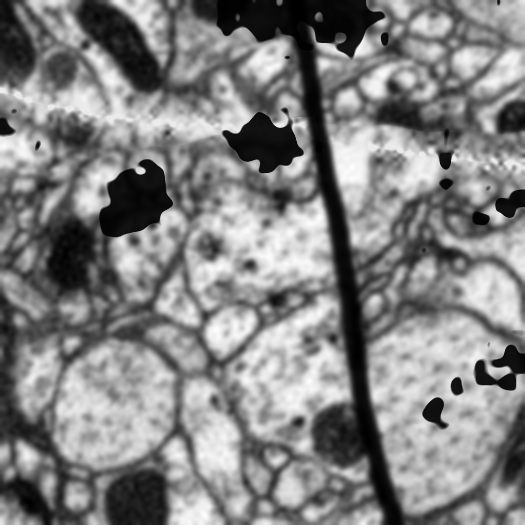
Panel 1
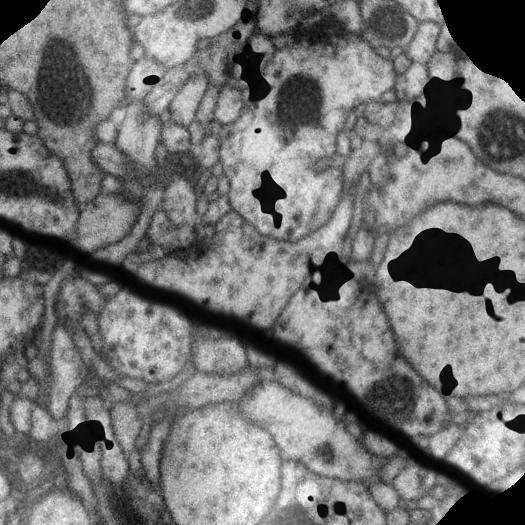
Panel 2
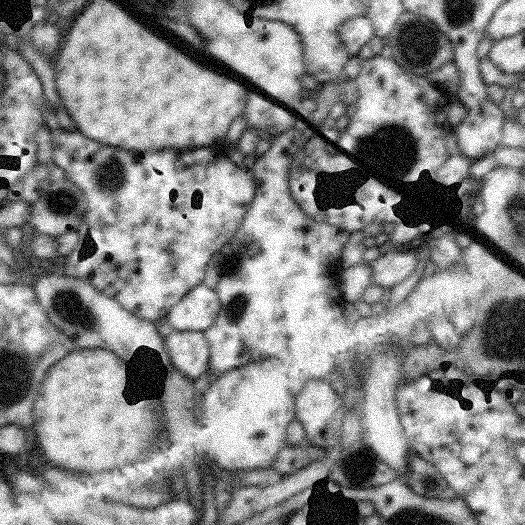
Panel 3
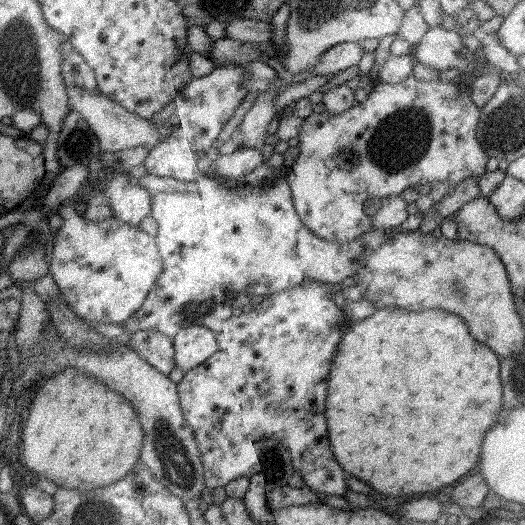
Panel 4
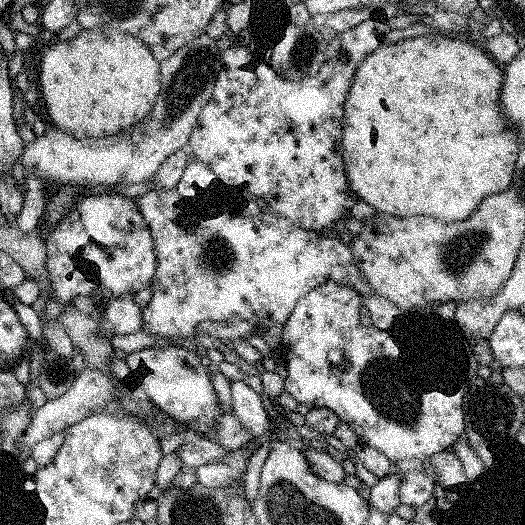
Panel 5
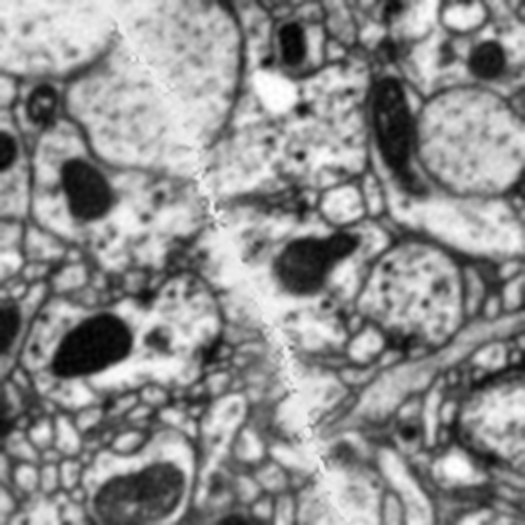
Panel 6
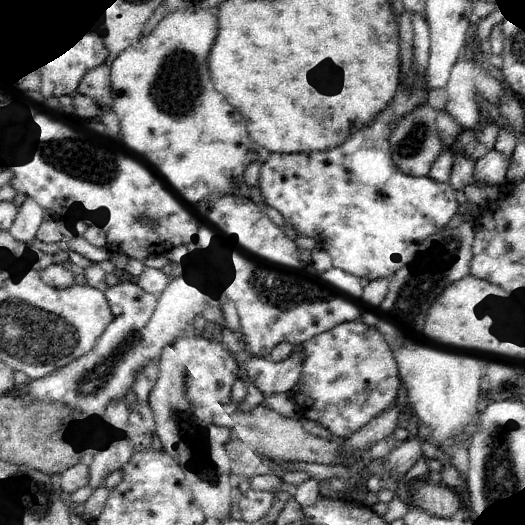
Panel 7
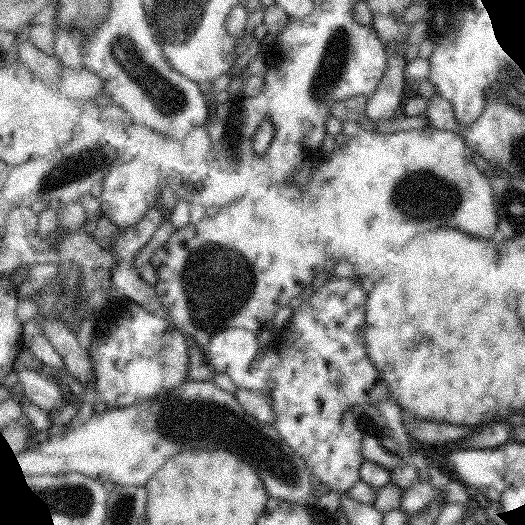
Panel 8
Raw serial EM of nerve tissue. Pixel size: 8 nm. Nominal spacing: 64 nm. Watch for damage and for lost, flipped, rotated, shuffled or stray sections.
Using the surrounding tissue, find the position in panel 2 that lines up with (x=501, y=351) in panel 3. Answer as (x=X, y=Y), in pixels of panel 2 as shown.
(x=55, y=113)

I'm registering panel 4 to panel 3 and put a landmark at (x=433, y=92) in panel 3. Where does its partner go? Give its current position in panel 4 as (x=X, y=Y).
(x=465, y=107)

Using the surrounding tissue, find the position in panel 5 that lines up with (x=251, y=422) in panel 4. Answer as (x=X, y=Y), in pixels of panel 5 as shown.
(x=275, y=88)

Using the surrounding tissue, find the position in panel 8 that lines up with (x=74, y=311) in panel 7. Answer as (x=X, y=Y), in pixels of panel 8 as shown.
(x=200, y=43)

